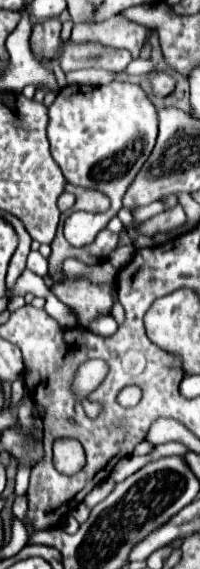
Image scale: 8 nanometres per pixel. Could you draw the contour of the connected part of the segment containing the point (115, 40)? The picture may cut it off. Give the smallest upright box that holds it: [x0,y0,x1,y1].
[70,16,148,58]

